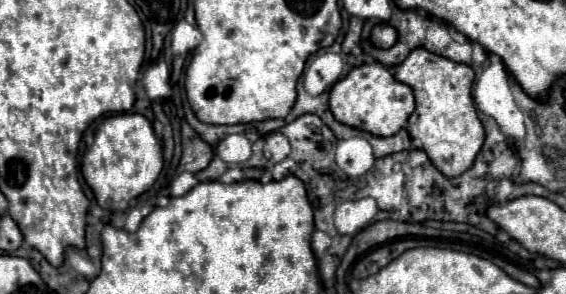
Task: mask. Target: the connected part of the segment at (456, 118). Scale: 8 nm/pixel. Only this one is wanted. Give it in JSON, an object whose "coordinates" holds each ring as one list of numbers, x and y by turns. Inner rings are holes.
{"coordinates":[[415,48,407,60,397,66,395,78,409,84,415,92,417,108,407,122,409,136,421,144,431,162,443,174,459,176,469,170,485,140,485,130,471,98,471,86,475,80,473,68,433,54,425,48]]}

